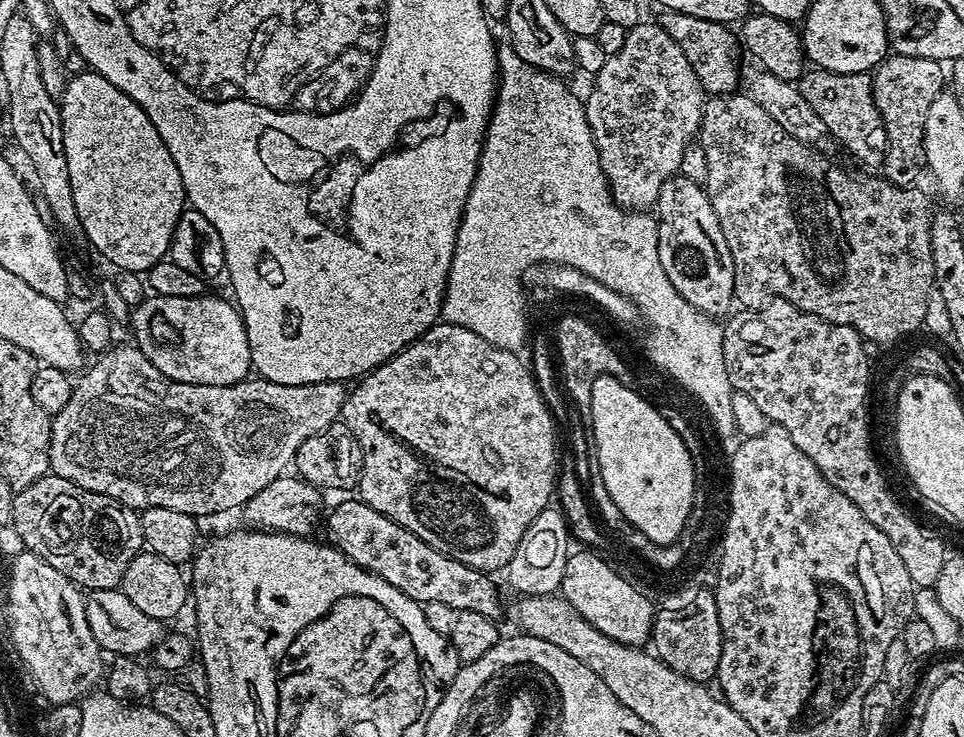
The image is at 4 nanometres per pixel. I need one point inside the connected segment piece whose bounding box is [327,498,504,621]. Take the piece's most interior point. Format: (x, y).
(369, 538)

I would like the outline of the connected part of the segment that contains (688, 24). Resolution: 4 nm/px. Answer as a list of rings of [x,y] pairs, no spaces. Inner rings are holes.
[[[661,11],[658,23],[664,27],[666,34],[682,46],[682,54],[694,66],[694,74],[698,74],[698,82],[704,87],[709,97],[727,96],[737,91],[736,83],[740,80],[740,56],[742,48],[738,36],[731,27],[715,24],[702,18],[690,18],[680,12]]]

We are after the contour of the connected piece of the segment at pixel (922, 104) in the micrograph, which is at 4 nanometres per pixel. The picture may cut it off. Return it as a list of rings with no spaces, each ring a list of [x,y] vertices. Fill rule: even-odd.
[[[889,54],[874,70],[872,76],[872,97],[878,106],[878,114],[884,119],[886,134],[888,135],[888,152],[884,156],[882,165],[883,179],[891,184],[897,184],[903,188],[915,185],[920,171],[925,171],[924,162],[924,123],[926,122],[926,110],[930,110],[930,102],[938,98],[940,92],[946,88],[946,72],[942,69],[941,61],[930,58],[914,58],[913,56],[897,56]]]

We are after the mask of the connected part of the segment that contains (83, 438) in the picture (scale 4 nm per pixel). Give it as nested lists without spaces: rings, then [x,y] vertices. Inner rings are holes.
[[[121,343],[119,346],[109,347],[101,351],[96,361],[83,373],[81,380],[75,381],[70,402],[55,413],[50,434],[50,454],[48,466],[51,475],[61,476],[78,486],[82,486],[91,492],[97,492],[103,496],[114,498],[118,503],[133,510],[157,508],[166,506],[166,510],[178,510],[182,514],[190,514],[197,518],[212,516],[215,512],[228,512],[231,508],[243,509],[260,490],[282,477],[289,471],[290,465],[298,454],[298,446],[310,438],[310,434],[318,434],[326,430],[330,425],[341,419],[346,399],[346,388],[343,383],[331,380],[325,384],[303,384],[302,386],[282,386],[278,382],[270,382],[263,378],[247,378],[234,385],[210,386],[187,384],[168,380],[163,376],[154,363],[146,358],[146,354],[131,343]]]

